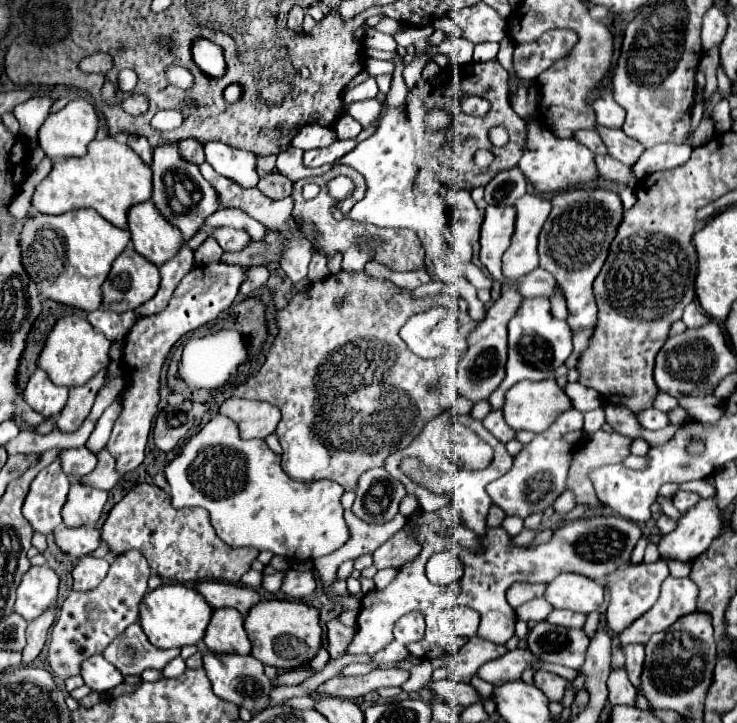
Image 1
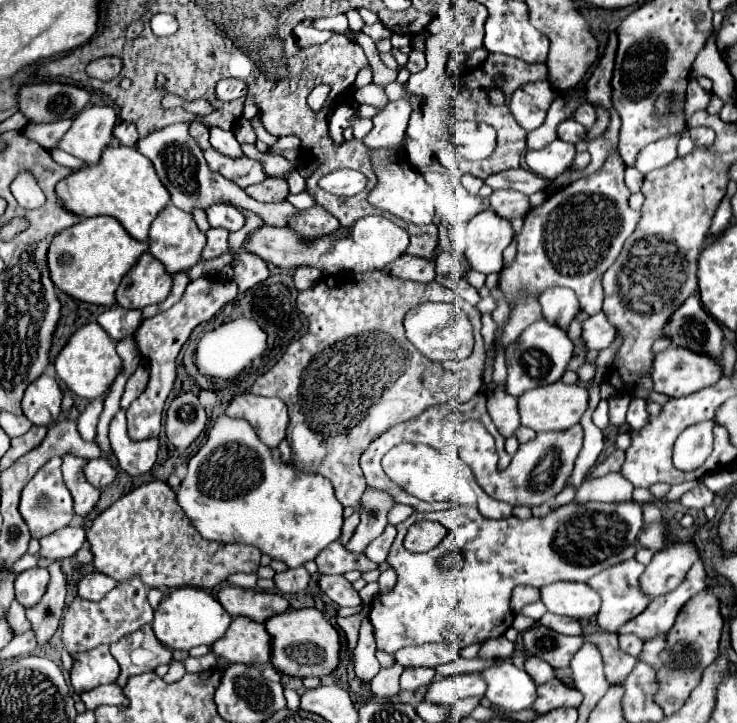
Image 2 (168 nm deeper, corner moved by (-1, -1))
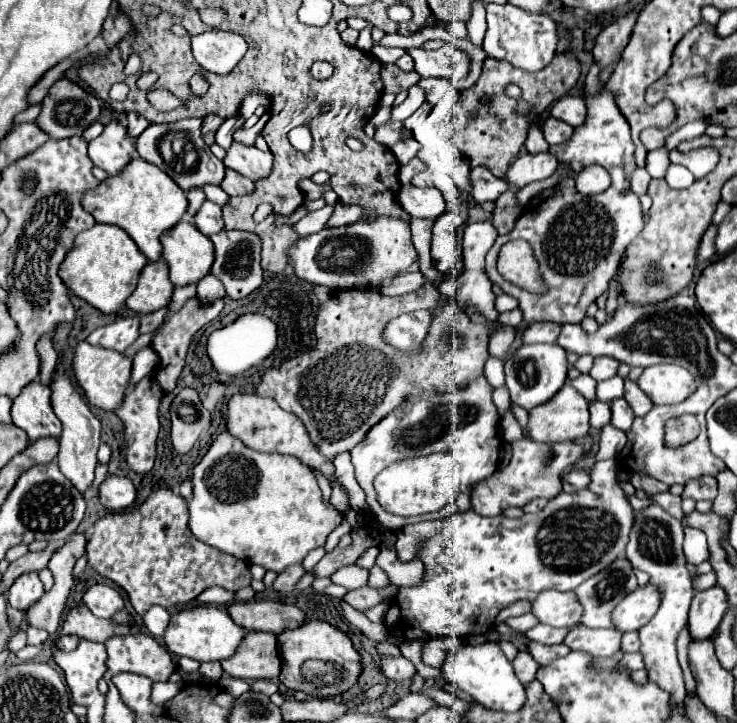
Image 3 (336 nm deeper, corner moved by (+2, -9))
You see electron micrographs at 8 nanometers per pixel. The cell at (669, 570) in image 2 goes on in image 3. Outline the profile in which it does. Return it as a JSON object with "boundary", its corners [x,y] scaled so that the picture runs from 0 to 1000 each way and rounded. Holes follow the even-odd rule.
{"boundary":[[[877,808],[855,819],[833,846],[833,869],[841,874],[858,874],[868,871],[874,863],[882,860],[882,855],[896,841],[898,819],[890,808]]]}

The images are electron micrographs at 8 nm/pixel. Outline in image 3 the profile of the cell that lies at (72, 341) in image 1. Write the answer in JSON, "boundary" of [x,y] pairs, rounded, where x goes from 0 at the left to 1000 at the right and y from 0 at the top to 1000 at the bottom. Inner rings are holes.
{"boundary":[[[117,470],[106,473],[106,479],[100,481],[100,495],[98,495],[100,526],[114,539],[117,553],[125,562],[133,562],[138,567],[155,567],[157,559],[163,559],[163,553],[168,550],[171,537],[174,537],[176,512],[179,512],[179,498],[160,490],[157,484],[147,484],[147,481],[138,481],[138,479],[125,479]]]}

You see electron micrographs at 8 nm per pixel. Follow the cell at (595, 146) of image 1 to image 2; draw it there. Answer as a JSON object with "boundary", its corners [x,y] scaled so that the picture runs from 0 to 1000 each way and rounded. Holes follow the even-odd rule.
{"boundary":[[[772,163],[772,166],[764,166],[758,174],[756,174],[756,191],[764,194],[764,196],[772,196],[772,199],[783,199],[788,194],[794,194],[794,177]]]}

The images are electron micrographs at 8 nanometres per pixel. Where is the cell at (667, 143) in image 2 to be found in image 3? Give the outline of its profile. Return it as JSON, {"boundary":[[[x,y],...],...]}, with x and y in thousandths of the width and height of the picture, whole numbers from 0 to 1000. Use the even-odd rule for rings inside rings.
{"boundary":[[[898,202],[898,205],[890,205],[885,210],[879,210],[877,216],[877,235],[885,246],[901,246],[904,243],[904,235],[909,230],[909,219],[906,219],[906,207]]]}

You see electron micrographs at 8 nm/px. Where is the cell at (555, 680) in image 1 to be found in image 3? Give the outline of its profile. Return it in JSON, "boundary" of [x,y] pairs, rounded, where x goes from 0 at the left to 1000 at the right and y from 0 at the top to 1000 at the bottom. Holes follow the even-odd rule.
{"boundary":[[[714,899],[703,902],[703,907],[697,910],[695,921],[697,921],[697,929],[700,929],[703,941],[706,941],[711,949],[719,946],[719,943],[727,938],[727,929],[730,929],[730,924],[733,924],[733,921],[727,918],[727,913],[725,913],[722,907],[716,907]]]}

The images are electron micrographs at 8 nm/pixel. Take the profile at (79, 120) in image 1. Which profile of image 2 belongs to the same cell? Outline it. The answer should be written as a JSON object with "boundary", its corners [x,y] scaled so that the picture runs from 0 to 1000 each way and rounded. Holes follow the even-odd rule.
{"boundary":[[[121,147],[102,163],[96,180],[80,196],[80,205],[121,227],[132,227],[140,205],[145,205],[153,191],[156,172],[159,155],[153,149]]]}

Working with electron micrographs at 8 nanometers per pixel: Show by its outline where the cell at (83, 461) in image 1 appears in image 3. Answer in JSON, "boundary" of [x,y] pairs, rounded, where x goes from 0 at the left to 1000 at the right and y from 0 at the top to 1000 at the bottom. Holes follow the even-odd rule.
{"boundary":[[[147,656],[144,664],[133,675],[133,689],[147,705],[157,705],[160,708],[160,705],[176,703],[182,697],[185,675],[182,675],[182,669],[174,661],[157,658],[157,656]]]}

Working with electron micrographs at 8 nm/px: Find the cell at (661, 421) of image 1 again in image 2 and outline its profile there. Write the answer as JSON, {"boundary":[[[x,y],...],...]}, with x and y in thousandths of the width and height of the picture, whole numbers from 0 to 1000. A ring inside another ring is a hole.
{"boundary":[[[867,548],[856,550],[853,567],[851,567],[851,586],[862,595],[870,592],[878,584],[878,567],[875,567],[875,553]]]}

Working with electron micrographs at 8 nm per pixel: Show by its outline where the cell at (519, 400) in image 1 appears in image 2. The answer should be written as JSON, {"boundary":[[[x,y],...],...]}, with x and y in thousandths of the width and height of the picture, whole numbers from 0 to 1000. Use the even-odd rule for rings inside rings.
{"boundary":[[[758,526],[758,531],[745,531],[742,537],[726,537],[720,542],[712,542],[704,548],[704,573],[707,586],[715,592],[723,592],[726,598],[742,598],[742,595],[769,595],[780,586],[786,586],[791,570],[796,567],[799,545],[786,531],[767,531]]]}

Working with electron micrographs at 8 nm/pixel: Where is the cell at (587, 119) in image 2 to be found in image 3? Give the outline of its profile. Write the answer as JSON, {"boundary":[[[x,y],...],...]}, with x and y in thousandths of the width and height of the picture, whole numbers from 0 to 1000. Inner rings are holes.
{"boundary":[[[765,133],[749,147],[746,158],[752,163],[757,163],[757,166],[763,166],[763,169],[768,169],[768,172],[782,177],[782,174],[792,172],[795,141],[792,141],[790,133]]]}

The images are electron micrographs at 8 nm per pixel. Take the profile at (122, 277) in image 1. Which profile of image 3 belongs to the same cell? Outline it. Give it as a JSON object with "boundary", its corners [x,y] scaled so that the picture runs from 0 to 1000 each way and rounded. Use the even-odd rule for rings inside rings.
{"boundary":[[[223,360],[201,362],[187,385],[185,401],[174,409],[171,423],[179,432],[201,434],[223,426],[233,415],[236,396],[228,385],[228,368]]]}

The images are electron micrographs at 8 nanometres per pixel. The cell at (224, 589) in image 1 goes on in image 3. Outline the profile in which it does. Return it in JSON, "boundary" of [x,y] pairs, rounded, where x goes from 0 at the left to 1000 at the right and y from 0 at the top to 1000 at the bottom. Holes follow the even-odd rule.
{"boundary":[[[345,830],[345,833],[318,833],[309,841],[312,855],[334,871],[358,871],[380,877],[391,869],[404,869],[412,860],[412,846],[396,835]]]}

